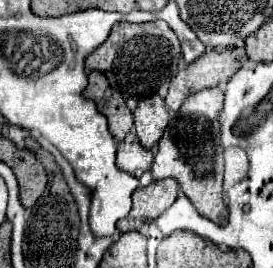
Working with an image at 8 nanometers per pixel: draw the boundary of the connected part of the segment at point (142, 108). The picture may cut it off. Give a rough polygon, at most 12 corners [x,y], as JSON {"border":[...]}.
{"border":[[154,93],[138,101],[134,129],[152,149],[168,125],[168,109]]}

